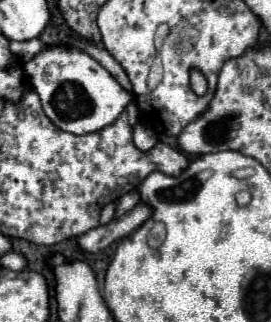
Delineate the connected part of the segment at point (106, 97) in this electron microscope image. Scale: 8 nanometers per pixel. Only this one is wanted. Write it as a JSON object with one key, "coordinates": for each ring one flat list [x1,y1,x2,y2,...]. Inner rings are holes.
{"coordinates":[[48,47,24,65,24,73,28,75,34,91,40,95,48,119,62,131,74,135,94,133,106,125,112,125,120,117,120,113,134,101,134,95,126,91,96,59,92,59,82,49],[48,65,58,67,58,77,54,81,50,81,46,75]]}

